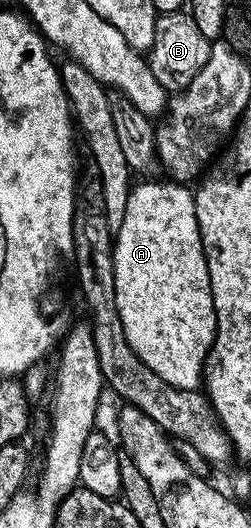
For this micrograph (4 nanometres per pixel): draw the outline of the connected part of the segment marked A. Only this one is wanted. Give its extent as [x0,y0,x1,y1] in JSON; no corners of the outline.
[114,181,216,391]

